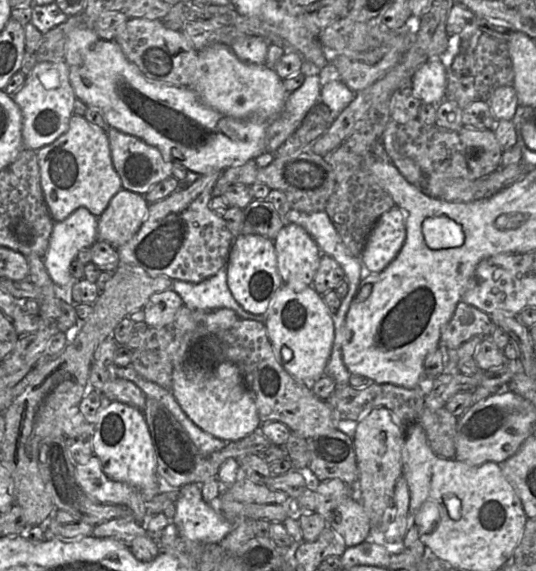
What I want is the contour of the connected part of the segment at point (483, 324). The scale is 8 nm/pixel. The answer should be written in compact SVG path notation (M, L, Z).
M460 301L451 320L442 328L441 345L458 348L475 336L490 337L495 328L488 313Z

